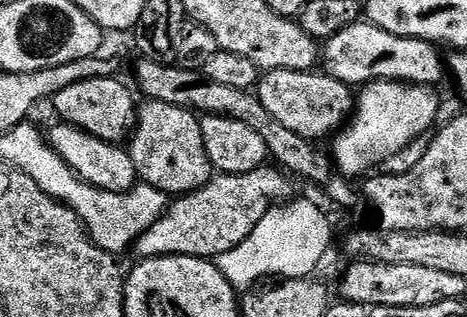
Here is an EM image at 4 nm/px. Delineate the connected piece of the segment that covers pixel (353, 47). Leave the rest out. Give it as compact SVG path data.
M358 22L324 41L323 68L328 75L350 86L364 86L374 80L399 80L402 84L437 86L441 72L443 76L443 58L441 60L437 52L438 49L428 40L387 34L387 30L379 30L379 26Z

